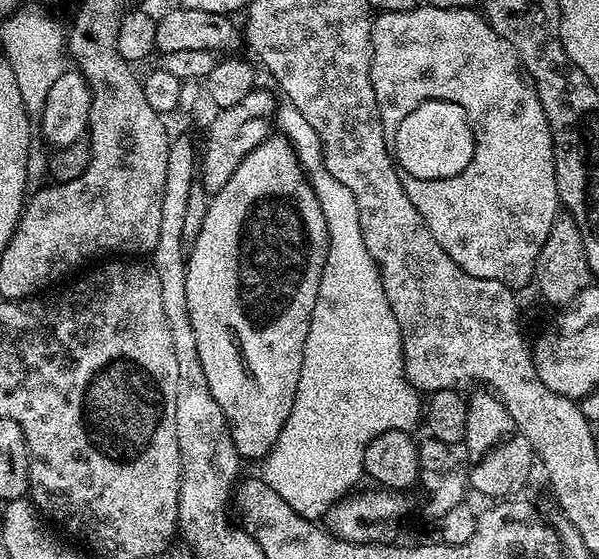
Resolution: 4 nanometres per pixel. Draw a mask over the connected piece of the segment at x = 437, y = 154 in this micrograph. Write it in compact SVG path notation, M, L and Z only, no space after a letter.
M435 102L428 104L420 110L414 110L414 114L408 120L400 120L394 128L394 134L387 138L386 147L390 149L390 157L394 160L396 174L402 172L414 172L418 176L432 178L436 172L439 174L454 174L460 170L468 156L470 156L470 134L468 130L461 130L458 140L450 144L450 128L446 124L434 124L434 116L446 120L452 113L451 105Z

